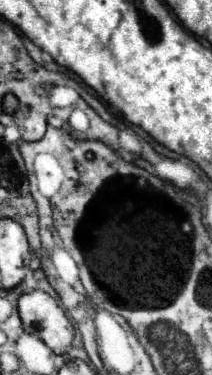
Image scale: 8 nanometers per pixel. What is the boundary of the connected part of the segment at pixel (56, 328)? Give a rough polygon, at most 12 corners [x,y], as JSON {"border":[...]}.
{"border":[[24,293],[26,333],[56,355],[72,347],[74,327],[48,293]]}

